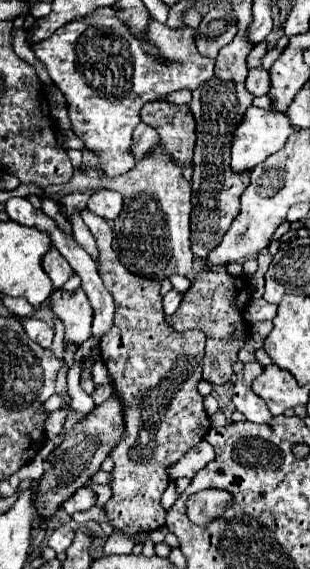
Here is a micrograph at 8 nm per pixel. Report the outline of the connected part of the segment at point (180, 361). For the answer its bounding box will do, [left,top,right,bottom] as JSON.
[81,207,211,535]

